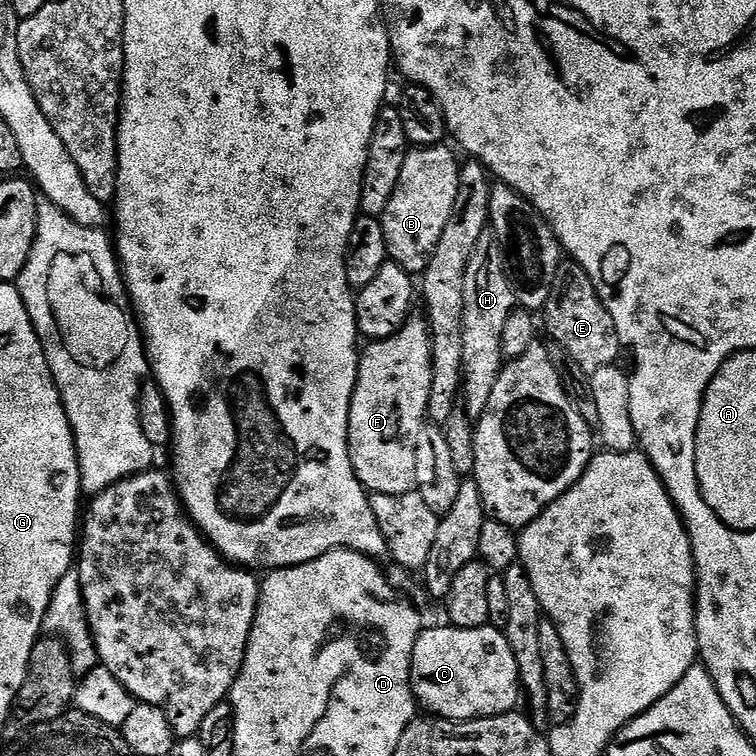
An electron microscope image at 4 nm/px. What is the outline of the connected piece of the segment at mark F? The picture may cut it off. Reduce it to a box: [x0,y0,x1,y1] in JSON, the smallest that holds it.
[348,318,432,496]

